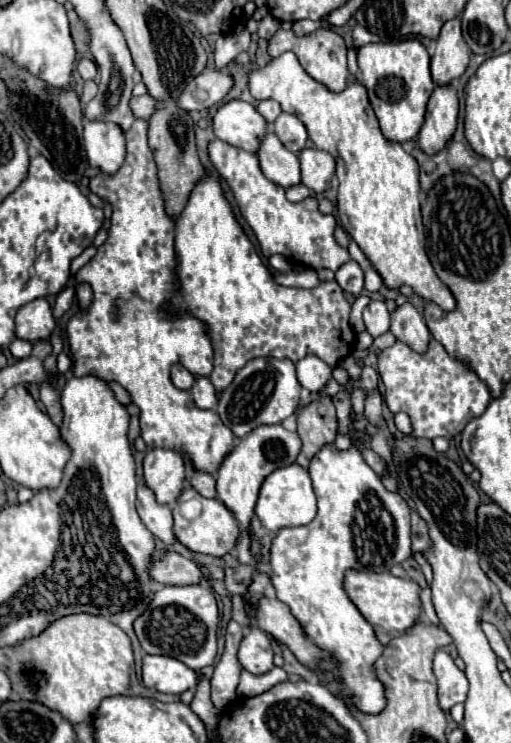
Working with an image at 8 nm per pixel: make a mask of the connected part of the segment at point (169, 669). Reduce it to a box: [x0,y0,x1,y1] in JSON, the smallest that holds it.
[143,655,197,695]

